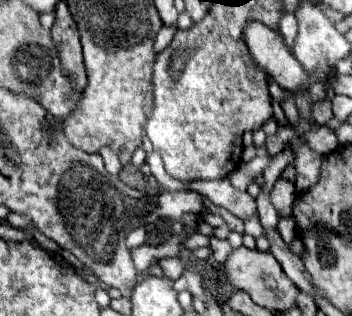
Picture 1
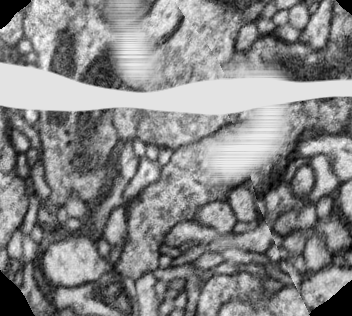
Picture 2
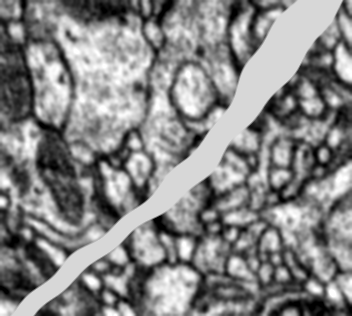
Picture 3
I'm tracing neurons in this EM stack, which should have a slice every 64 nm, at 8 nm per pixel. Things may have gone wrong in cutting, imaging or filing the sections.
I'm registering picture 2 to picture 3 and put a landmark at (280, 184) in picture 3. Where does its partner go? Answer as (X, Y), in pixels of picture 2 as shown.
(234, 257)

